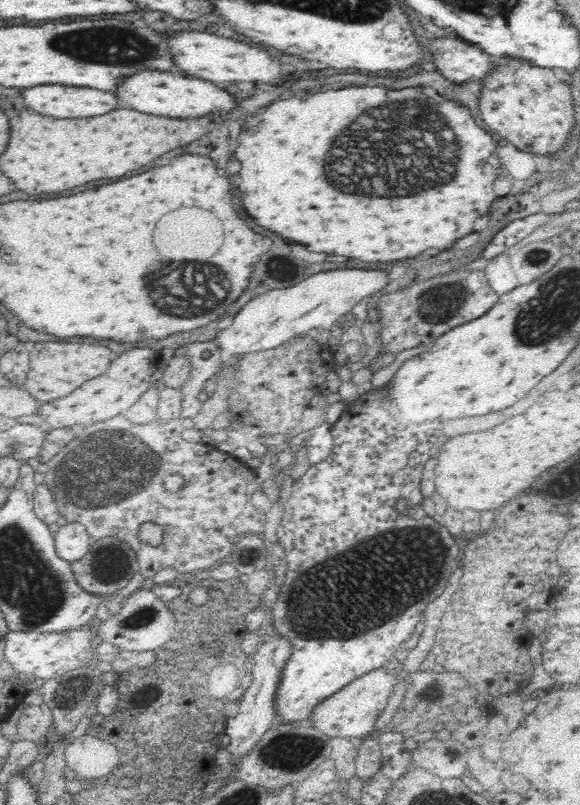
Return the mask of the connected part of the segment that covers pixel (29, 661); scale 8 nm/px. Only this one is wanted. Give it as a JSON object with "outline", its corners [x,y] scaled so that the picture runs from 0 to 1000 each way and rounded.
{"outline":[[[164,770],[112,784],[16,784],[10,789],[9,815],[14,824],[33,836],[62,846],[90,845],[117,832],[134,831],[162,817],[159,796],[166,795]]]}

